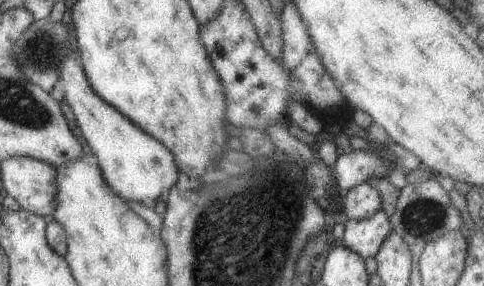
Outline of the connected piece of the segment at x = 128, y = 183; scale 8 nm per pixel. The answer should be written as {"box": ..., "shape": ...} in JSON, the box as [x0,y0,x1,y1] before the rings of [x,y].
{"box":[58,51,179,202],"shape":[[[72,51],[62,58],[58,66],[58,86],[63,90],[63,99],[75,116],[82,138],[97,158],[97,167],[106,184],[114,194],[125,200],[156,202],[164,190],[170,190],[176,184],[178,178],[179,170],[172,154],[160,142],[134,126],[116,108],[94,94],[82,67],[76,62],[76,55]]]}

